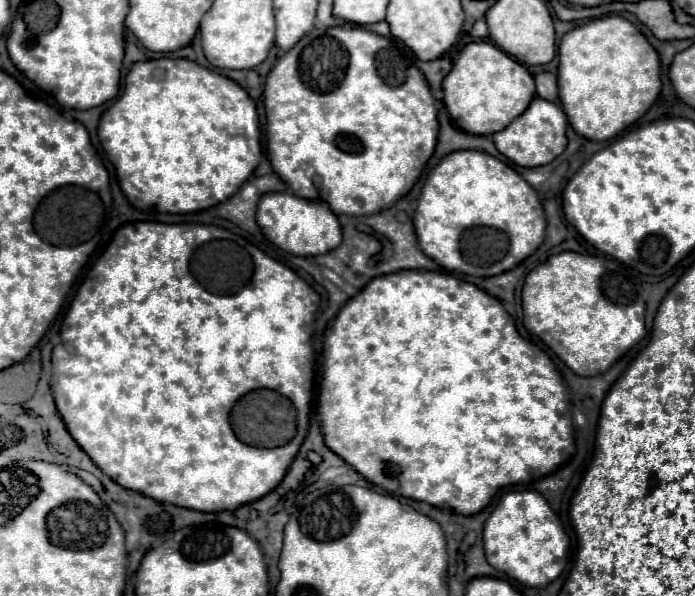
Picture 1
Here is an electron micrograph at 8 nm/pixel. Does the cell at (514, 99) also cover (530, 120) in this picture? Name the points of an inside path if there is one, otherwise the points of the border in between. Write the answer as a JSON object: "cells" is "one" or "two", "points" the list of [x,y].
{"cells":"two","points":[[491,137],[492,134],[504,130],[512,120],[519,118],[528,109],[530,102],[537,97]]}

